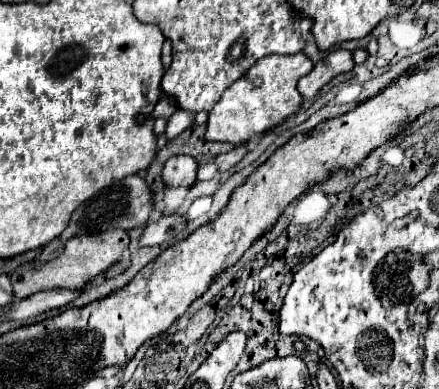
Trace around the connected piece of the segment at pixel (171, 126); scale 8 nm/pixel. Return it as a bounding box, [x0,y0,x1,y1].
[166,109,196,139]

